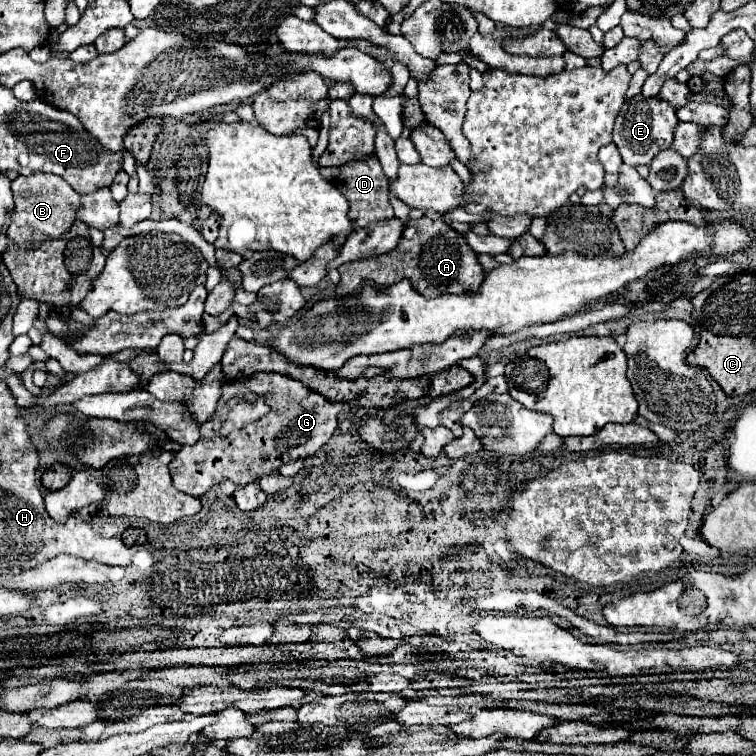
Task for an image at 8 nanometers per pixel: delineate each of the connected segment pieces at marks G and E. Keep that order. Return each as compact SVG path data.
M255 373L249 379L249 389L267 399L271 413L249 423L235 437L219 435L216 419L200 424L199 441L191 447L183 447L171 461L171 477L177 489L201 497L209 487L213 487L211 483L219 483L221 479L231 479L237 485L257 481L257 477L265 473L277 473L281 463L315 455L337 429L337 413L343 405L327 401L321 393L293 377L281 373Z
M641 93L633 99L627 99L615 119L613 129L613 143L617 145L623 163L637 167L637 165L649 165L649 161L663 149L667 149L673 141L673 129L677 125L675 109L671 103L659 99L659 97L643 97Z

